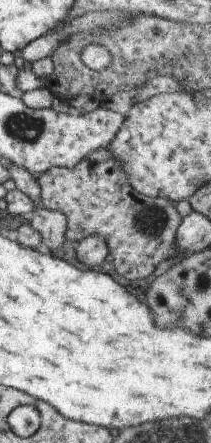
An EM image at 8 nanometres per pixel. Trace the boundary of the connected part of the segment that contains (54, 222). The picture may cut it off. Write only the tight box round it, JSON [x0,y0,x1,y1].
[27,206,66,251]

